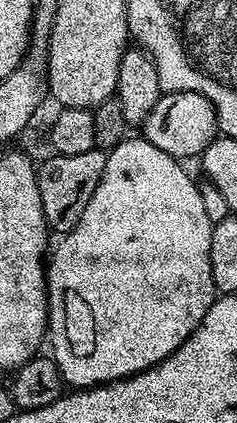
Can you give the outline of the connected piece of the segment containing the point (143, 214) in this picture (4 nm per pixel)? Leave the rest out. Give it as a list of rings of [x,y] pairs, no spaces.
[[[124,139],[118,146],[107,153],[105,171],[101,175],[101,183],[97,183],[97,191],[93,191],[93,199],[81,211],[81,219],[77,219],[77,227],[73,227],[68,233],[62,234],[59,246],[54,246],[49,257],[47,270],[47,304],[49,306],[49,341],[55,344],[53,356],[57,367],[61,371],[64,382],[76,390],[90,389],[93,385],[106,385],[109,381],[122,381],[124,377],[132,377],[134,373],[140,373],[151,369],[157,363],[161,363],[205,319],[205,311],[215,302],[217,290],[213,283],[213,271],[209,259],[209,243],[211,242],[212,222],[209,215],[205,215],[205,207],[201,203],[199,185],[174,157],[165,155],[153,143],[145,139],[131,141]]]

